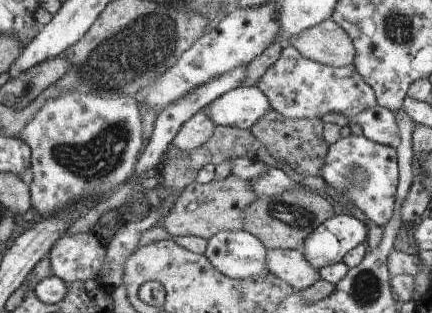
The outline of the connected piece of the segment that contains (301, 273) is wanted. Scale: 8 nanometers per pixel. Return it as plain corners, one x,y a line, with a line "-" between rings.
301,249
268,250
267,267
270,274
284,280
297,293
307,290
319,279
318,271
306,261

